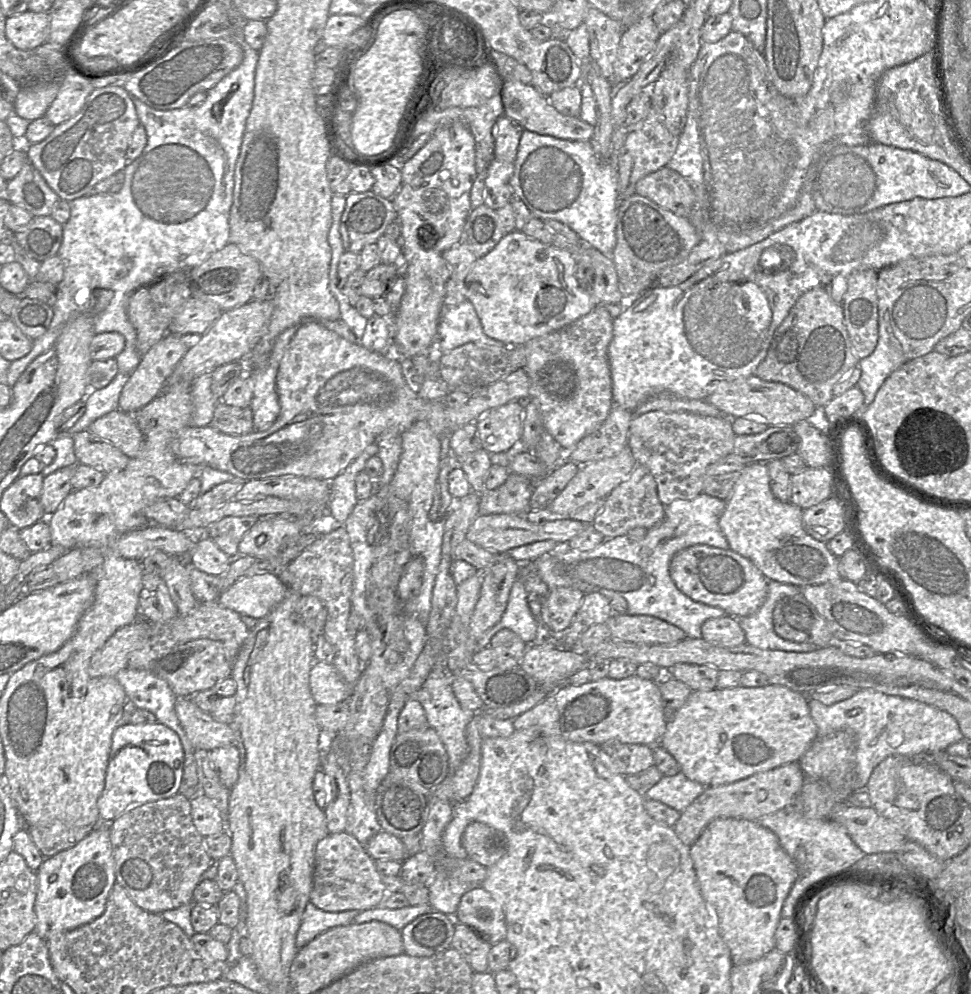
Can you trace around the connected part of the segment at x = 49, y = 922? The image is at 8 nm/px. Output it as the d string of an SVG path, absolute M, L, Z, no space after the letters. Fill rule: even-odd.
M110 823L93 828L74 847L46 858L36 870L37 895L34 905L34 931L48 941L59 933L76 929L99 917L115 884Z

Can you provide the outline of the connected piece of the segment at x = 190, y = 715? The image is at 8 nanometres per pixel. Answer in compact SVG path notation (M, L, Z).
M178 698L175 712L188 741L195 749L211 751L235 745L235 735L229 724L216 721L201 710L190 698Z

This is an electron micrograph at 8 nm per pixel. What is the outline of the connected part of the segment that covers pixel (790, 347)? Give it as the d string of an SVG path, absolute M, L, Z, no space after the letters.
M817 287L798 298L776 329L767 355L754 375L785 384L806 395L817 407L824 407L833 398L833 386L857 367L858 361L844 323L842 303L835 302L826 287Z

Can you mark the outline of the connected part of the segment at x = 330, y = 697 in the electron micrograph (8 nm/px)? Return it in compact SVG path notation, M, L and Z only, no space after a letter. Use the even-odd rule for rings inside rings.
M316 662L310 673L310 688L317 705L336 705L349 699L354 686L348 683L333 664Z

